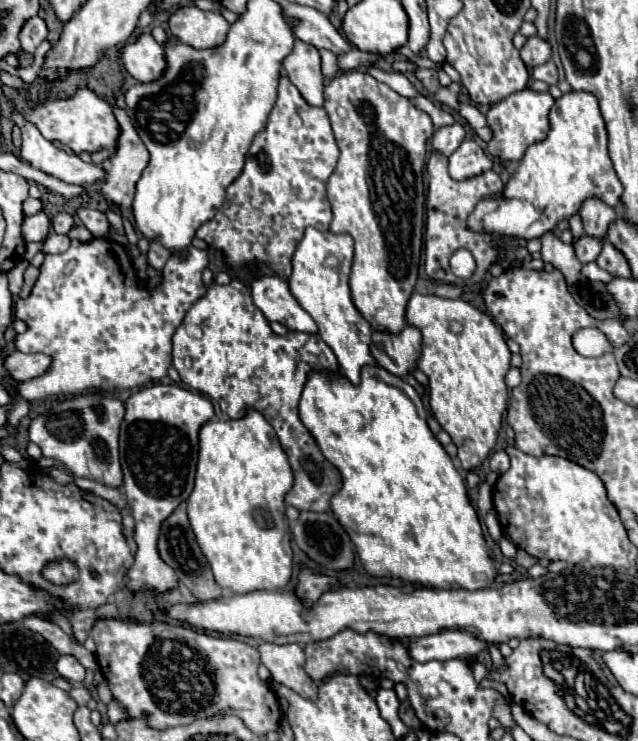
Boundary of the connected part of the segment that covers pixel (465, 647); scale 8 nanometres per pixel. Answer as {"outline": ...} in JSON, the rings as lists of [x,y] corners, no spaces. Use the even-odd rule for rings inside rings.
{"outline":[[[441,630],[423,638],[401,638],[409,656],[417,662],[429,660],[453,660],[453,658],[473,658],[485,650],[485,642],[463,634],[461,630]]]}

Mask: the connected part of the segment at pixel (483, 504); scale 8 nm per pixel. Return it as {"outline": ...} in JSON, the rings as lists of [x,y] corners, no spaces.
{"outline":[[[481,483],[479,486],[479,494],[476,505],[481,515],[486,515],[492,509],[492,487],[487,483]]]}

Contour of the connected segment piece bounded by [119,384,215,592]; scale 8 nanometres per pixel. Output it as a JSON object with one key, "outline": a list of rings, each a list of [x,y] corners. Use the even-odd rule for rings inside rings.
{"outline":[[[153,384],[135,392],[127,400],[127,412],[121,422],[119,448],[123,486],[135,518],[135,542],[139,546],[135,562],[127,572],[127,588],[169,590],[177,584],[175,572],[159,558],[157,536],[159,526],[193,490],[195,466],[199,454],[199,430],[213,418],[213,404],[199,392],[191,392],[177,384]]]}

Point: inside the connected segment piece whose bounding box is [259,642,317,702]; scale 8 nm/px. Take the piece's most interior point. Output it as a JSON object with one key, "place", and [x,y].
{"place":[285,663]}

